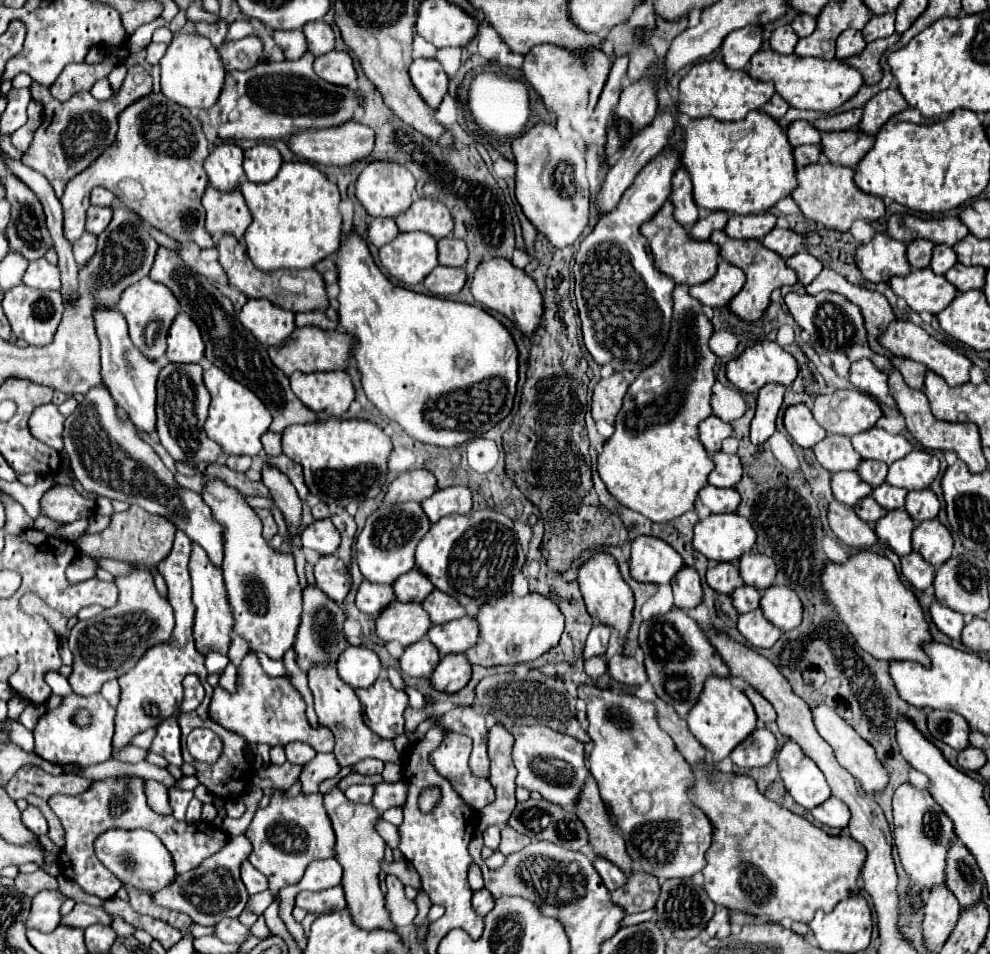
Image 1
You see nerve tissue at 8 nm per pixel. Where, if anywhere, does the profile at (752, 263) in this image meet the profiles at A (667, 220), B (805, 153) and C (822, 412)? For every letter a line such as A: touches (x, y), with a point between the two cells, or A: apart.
A: touches (717, 247)
B: apart
C: apart

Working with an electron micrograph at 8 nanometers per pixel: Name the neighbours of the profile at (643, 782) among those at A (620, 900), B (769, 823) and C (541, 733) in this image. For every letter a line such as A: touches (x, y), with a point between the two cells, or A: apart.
A: touches (649, 873)
B: touches (706, 817)
C: touches (587, 766)

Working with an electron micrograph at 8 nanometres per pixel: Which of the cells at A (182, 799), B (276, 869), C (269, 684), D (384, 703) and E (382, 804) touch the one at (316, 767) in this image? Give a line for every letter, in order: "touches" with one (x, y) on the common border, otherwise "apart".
A: apart
B: touches (310, 792)
C: touches (323, 752)
D: apart
E: apart

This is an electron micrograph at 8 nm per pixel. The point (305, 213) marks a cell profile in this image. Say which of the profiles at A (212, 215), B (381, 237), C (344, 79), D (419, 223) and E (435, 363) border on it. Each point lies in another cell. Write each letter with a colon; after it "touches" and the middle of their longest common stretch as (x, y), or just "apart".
A: touches (248, 209)
B: apart
C: apart
D: apart
E: touches (340, 244)

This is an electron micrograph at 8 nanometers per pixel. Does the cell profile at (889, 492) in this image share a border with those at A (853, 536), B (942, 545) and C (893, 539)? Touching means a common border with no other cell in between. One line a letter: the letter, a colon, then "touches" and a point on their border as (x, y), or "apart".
A: apart
B: apart
C: touches (895, 509)

